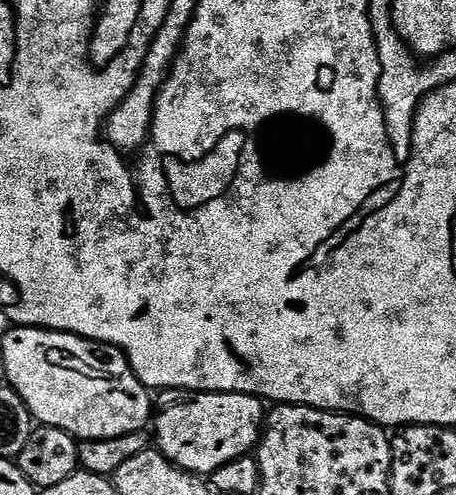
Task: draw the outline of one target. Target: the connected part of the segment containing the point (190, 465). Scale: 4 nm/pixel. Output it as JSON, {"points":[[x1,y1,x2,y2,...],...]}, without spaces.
{"points":[[190,391,180,392,176,397,179,398,169,402,160,413,158,410,153,421,153,441,159,452,179,469,210,475,225,467,225,463,248,456,258,446,265,428,265,405,260,398,250,397,248,393]]}

